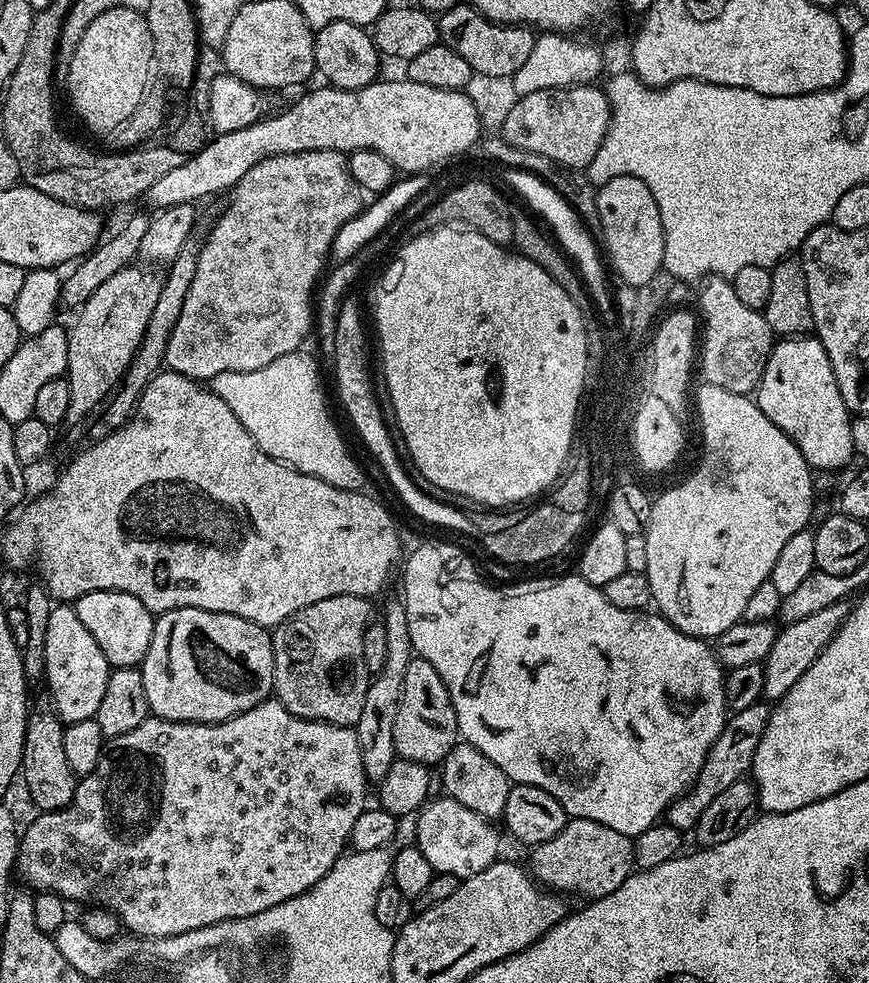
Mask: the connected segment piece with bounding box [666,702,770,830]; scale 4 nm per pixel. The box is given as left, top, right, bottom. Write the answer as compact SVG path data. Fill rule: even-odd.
M761 702L727 717L722 734L718 734L706 754L706 762L702 762L702 770L698 770L698 778L684 795L679 796L668 807L667 823L681 830L692 830L706 806L709 806L722 790L726 790L738 780L745 779L751 773L754 750L758 750L758 742L762 740L762 734L768 725L769 711L769 705Z

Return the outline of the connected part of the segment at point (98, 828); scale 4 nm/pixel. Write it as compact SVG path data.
M275 698L263 700L258 706L246 710L234 718L225 720L222 724L183 724L177 720L149 718L142 722L142 726L130 730L130 734L114 736L107 741L98 766L94 770L90 770L90 774L79 777L76 789L74 790L74 798L69 804L53 812L40 812L36 814L36 817L29 822L28 829L25 832L23 829L22 835L19 837L15 867L18 869L18 876L20 872L21 878L29 884L25 884L29 889L36 892L56 892L68 902L81 900L84 906L99 906L101 909L108 909L115 914L119 923L125 929L126 927L129 928L127 931L131 935L141 938L147 938L147 936L159 938L162 936L173 936L174 934L186 934L188 930L198 930L200 926L214 926L216 922L226 922L234 918L250 918L254 914L262 914L262 910L270 910L270 906L278 906L278 902L286 902L288 898L298 898L298 894L310 890L310 886L314 886L314 882L322 879L330 870L330 866L334 866L337 858L345 855L352 838L354 822L364 813L366 807L364 795L367 794L368 787L370 787L370 781L368 775L362 770L362 750L358 746L355 727L343 728L337 724L327 724L321 720L303 720L294 714L290 714L290 710L286 710L286 706L282 706L280 701Z

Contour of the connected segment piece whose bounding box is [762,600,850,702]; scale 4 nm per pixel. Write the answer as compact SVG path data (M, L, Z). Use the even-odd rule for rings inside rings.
M845 601L834 602L834 606L826 606L815 614L809 614L807 618L798 618L798 622L784 624L774 638L774 646L770 646L770 654L762 661L764 666L764 695L763 699L775 702L782 699L788 693L790 686L810 670L810 666L826 650L829 642L836 637L836 631L840 629L850 611Z

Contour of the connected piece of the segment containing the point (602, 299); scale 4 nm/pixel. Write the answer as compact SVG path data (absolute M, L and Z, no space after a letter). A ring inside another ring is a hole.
M512 170L509 171L507 175L509 186L529 204L527 207L531 209L541 221L544 219L545 222L552 227L550 232L554 237L555 243L563 249L568 259L578 269L583 283L590 293L591 303L595 305L596 308L600 307L602 311L611 313L614 308L614 301L610 291L610 280L604 277L604 268L606 272L606 264L602 259L601 249L598 247L593 233L589 231L584 221L580 219L578 213L576 213L576 211L571 208L545 180L539 180L534 174ZM591 235L594 241L592 241Z

